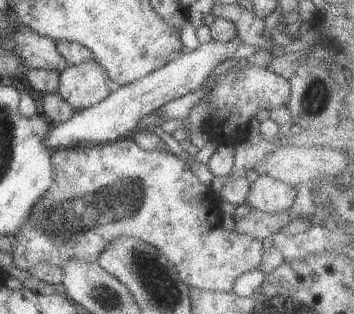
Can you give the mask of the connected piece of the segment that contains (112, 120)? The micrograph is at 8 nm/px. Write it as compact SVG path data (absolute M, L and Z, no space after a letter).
M235 36L229 42L212 40L200 44L196 50L185 50L161 68L157 68L132 83L121 85L119 90L110 92L109 96L101 102L81 109L81 112L74 112L73 116L65 122L54 124L47 132L47 136L43 138L43 146L47 146L53 152L56 149L69 148L77 144L104 144L130 135L141 118L158 110L167 102L199 89L221 62L233 56L233 52L239 48L241 43L241 38Z

